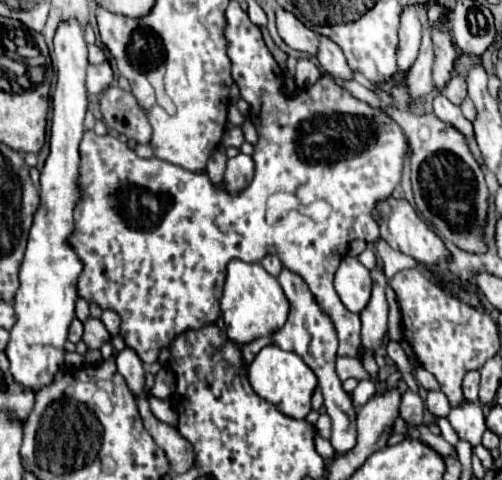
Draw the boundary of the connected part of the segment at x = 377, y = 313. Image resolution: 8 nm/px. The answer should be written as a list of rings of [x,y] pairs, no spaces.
[[[377,264],[371,270],[373,278],[373,294],[367,308],[359,314],[361,316],[361,352],[371,352],[381,346],[383,336],[387,332],[387,316],[389,316],[389,304],[385,298],[387,288],[387,276],[383,268]]]

